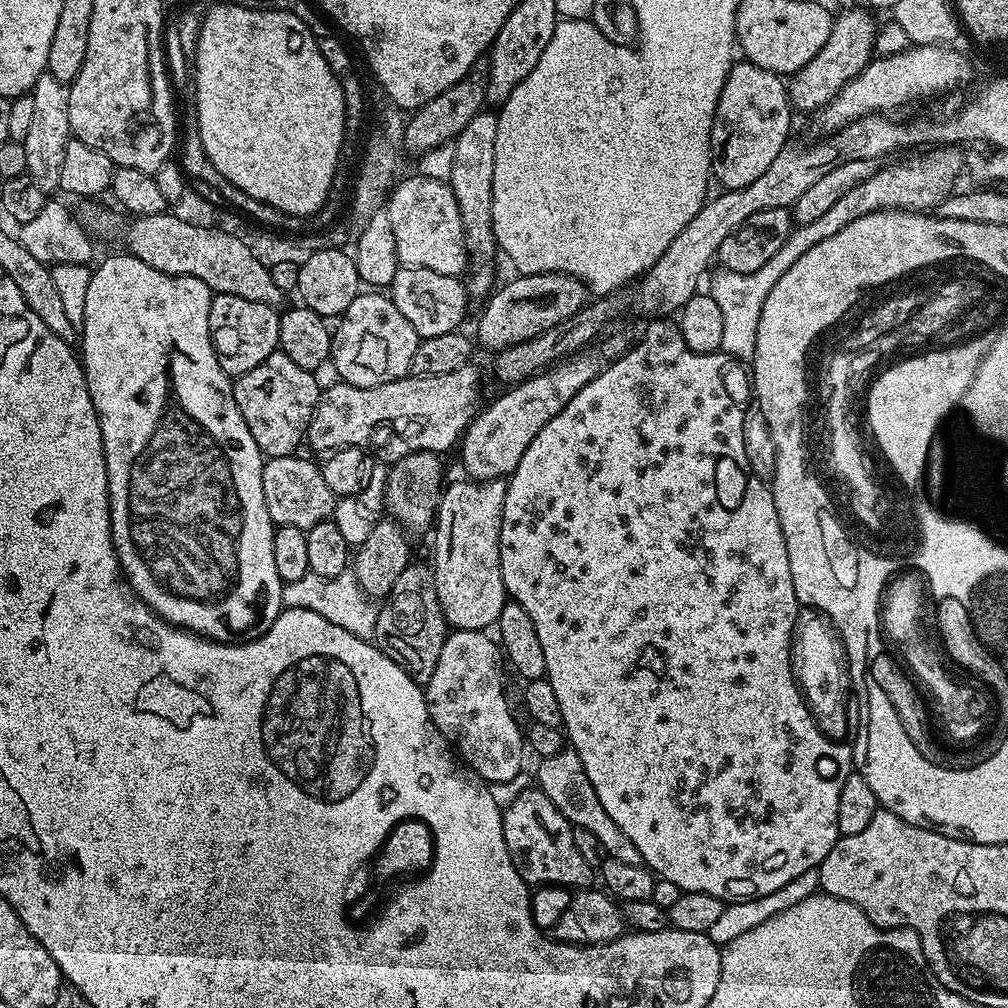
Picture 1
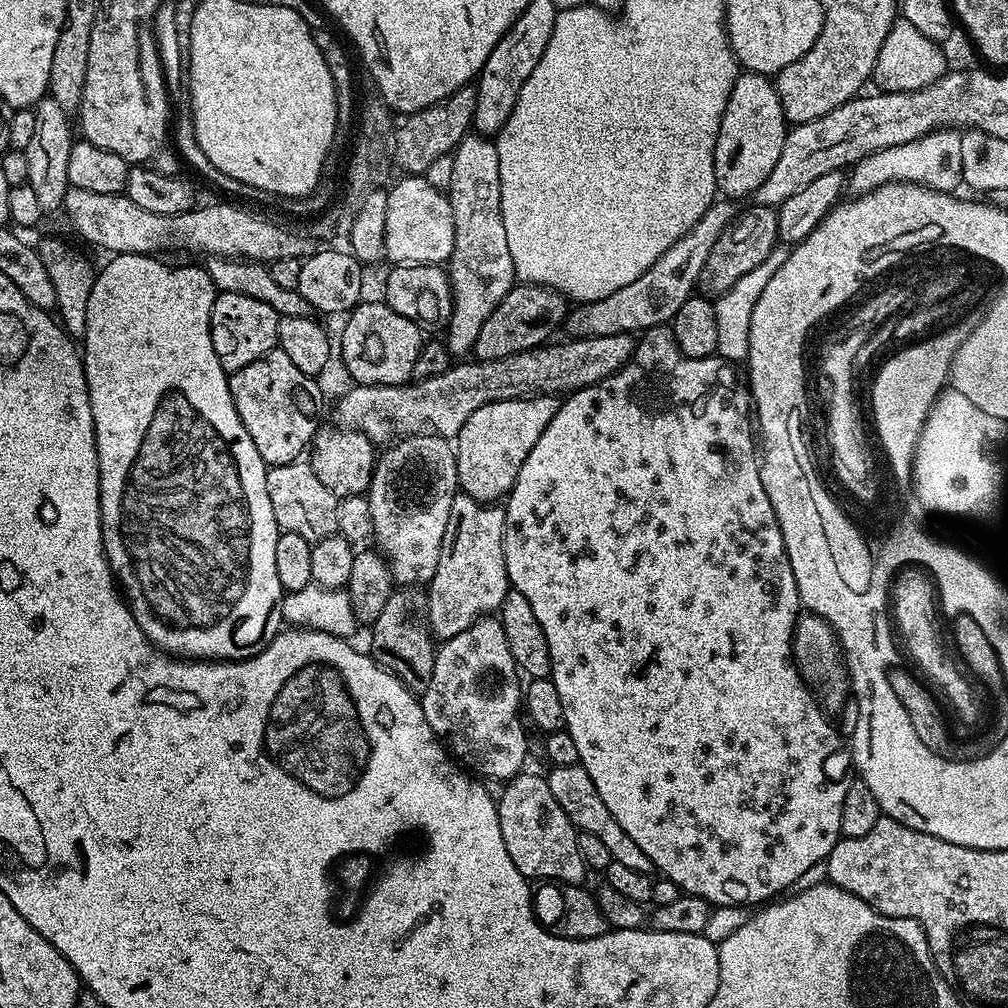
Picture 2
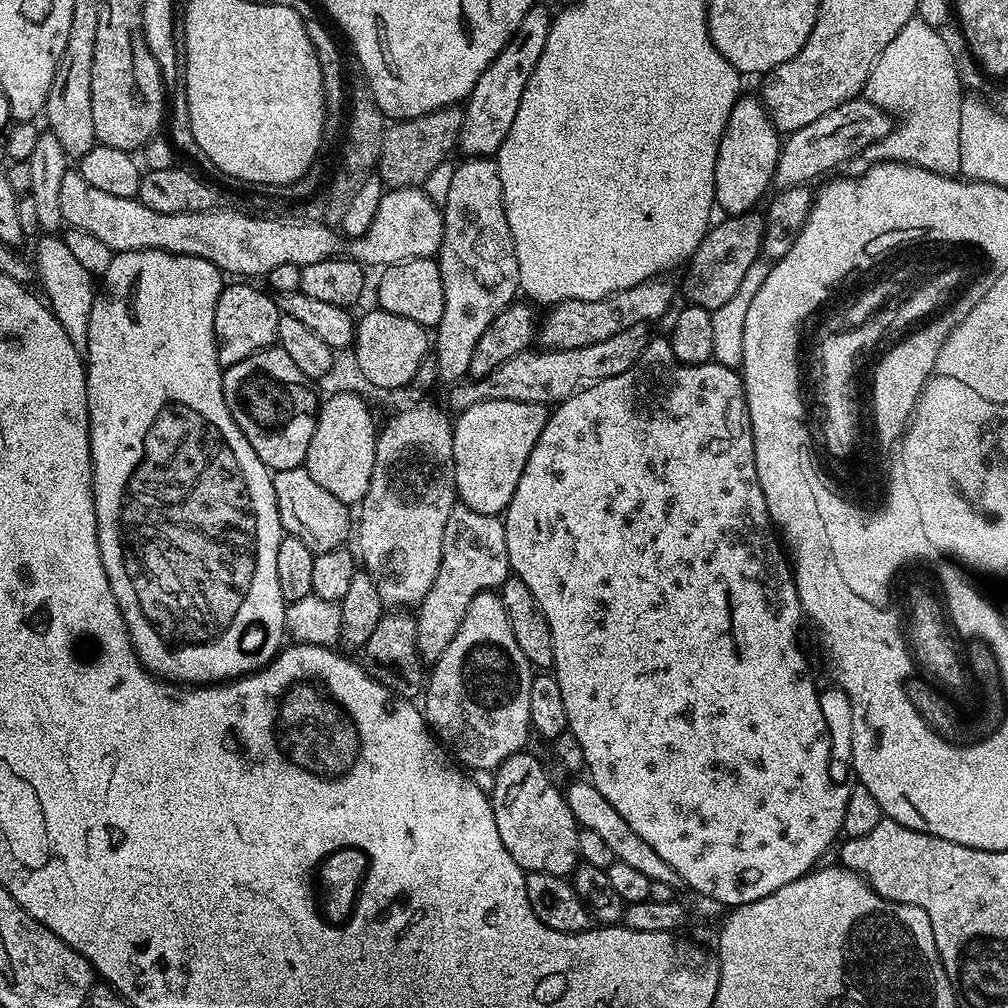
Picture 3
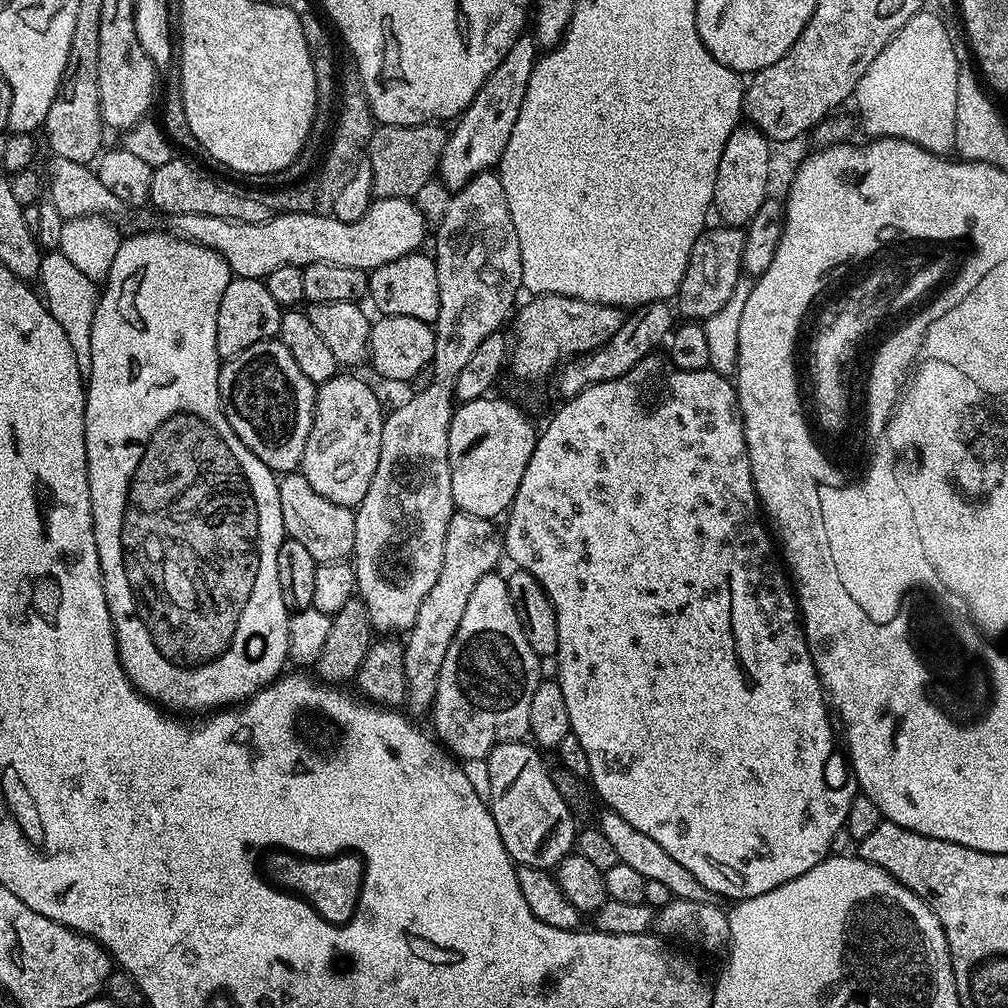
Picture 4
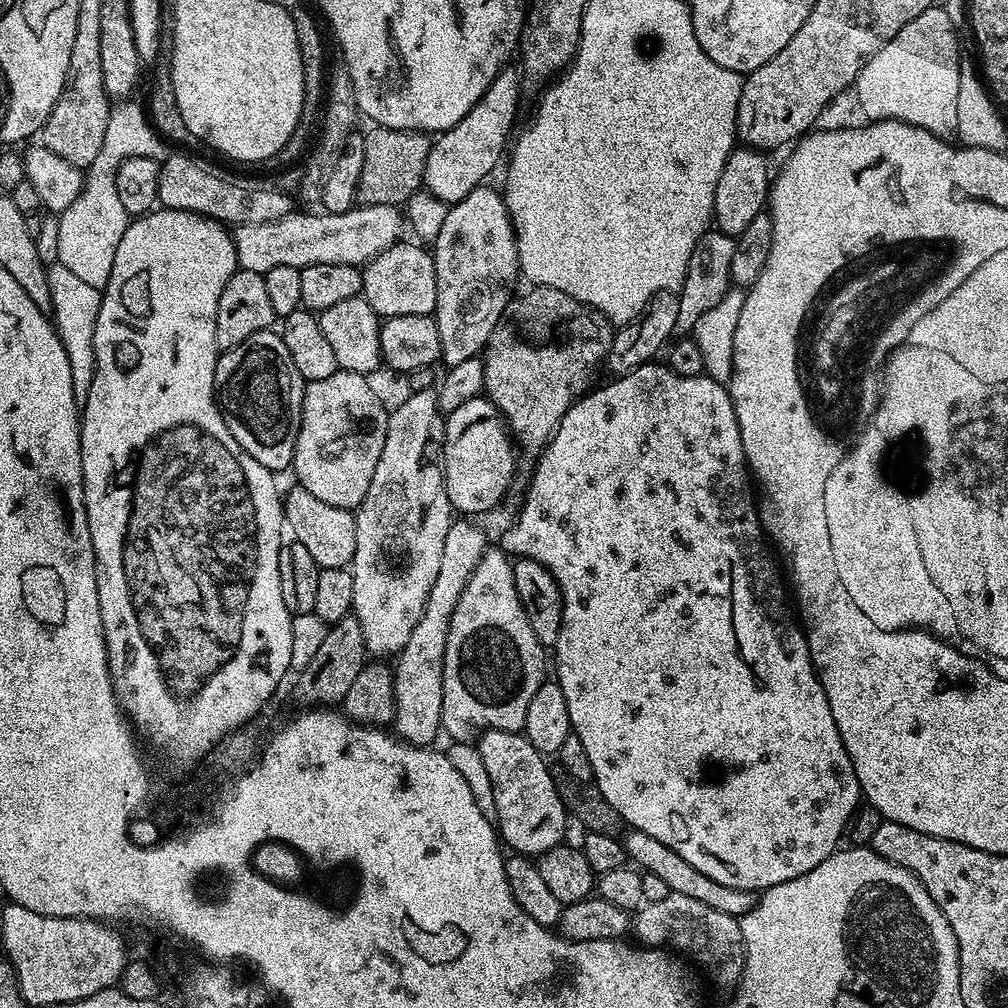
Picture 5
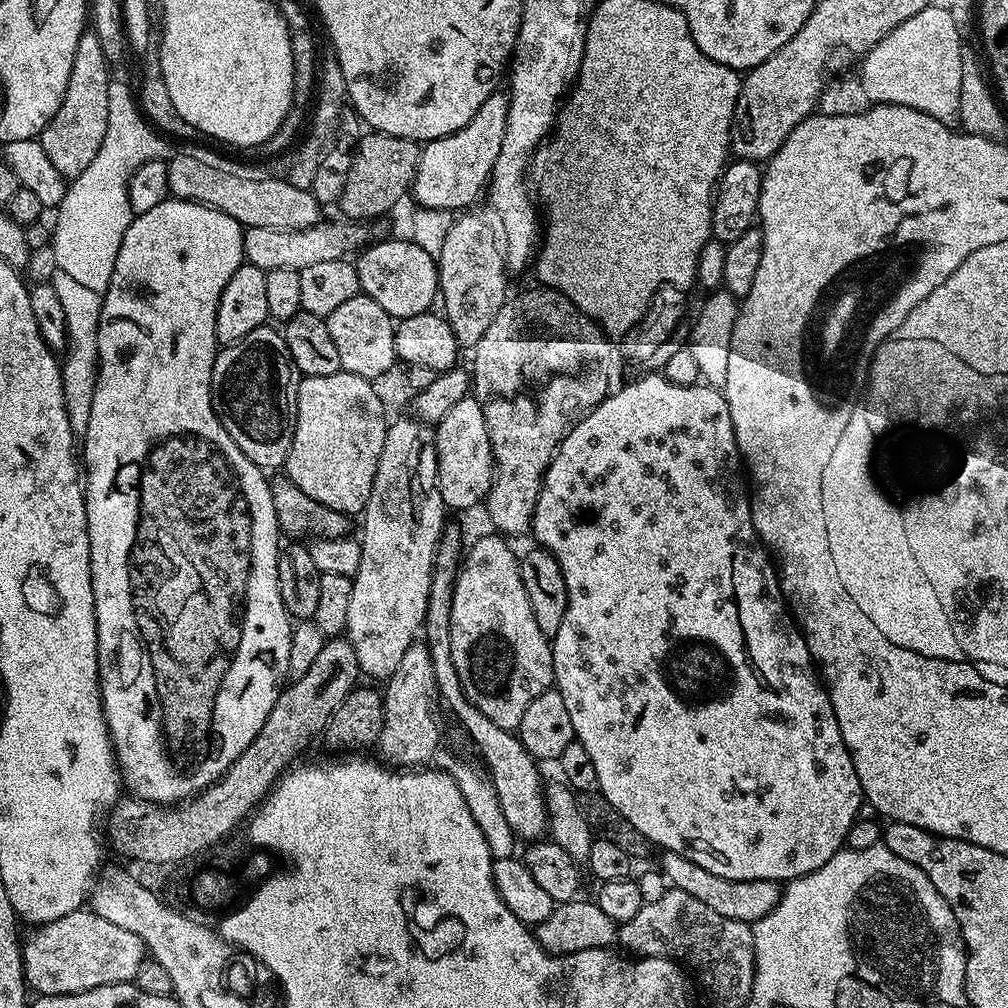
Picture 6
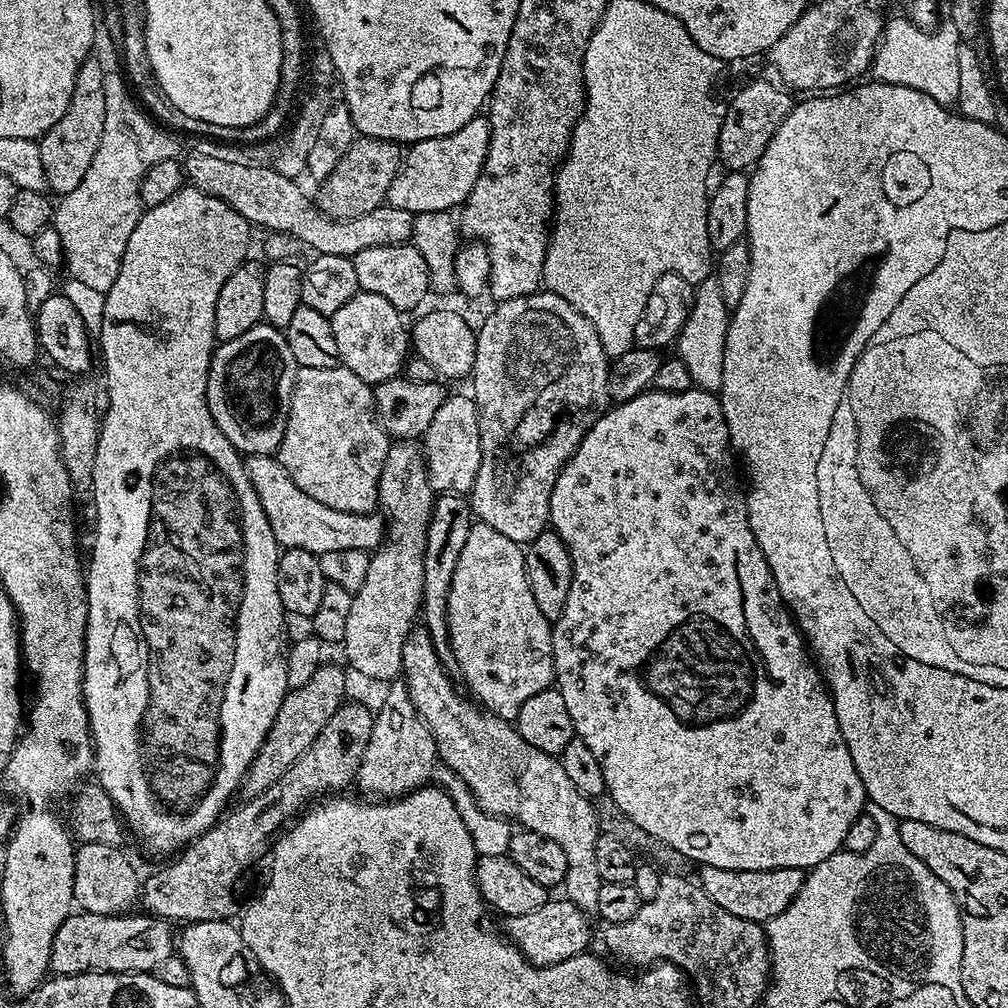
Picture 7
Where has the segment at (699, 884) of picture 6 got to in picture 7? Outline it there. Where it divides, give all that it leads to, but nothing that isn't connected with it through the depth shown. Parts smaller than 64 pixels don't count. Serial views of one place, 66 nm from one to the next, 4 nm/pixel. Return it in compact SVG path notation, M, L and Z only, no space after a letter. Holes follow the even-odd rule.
M709 864L703 865L699 869L700 877L698 883L702 891L709 896L726 914L735 914L737 918L746 918L755 924L764 924L773 920L802 890L804 877L806 875L803 868L775 868L774 870L726 870L725 868L715 868Z

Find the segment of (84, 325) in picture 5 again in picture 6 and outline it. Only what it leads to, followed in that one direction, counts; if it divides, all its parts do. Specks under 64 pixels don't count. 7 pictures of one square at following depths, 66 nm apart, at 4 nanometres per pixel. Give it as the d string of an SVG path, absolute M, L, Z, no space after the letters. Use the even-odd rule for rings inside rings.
M57 270L52 275L50 283L55 293L58 294L59 301L62 302L65 311L66 334L68 335L66 355L63 357L60 370L64 405L66 406L66 414L70 418L73 433L83 434L90 422L90 402L94 402L96 375L100 369L98 326L104 301L100 294L90 290L89 287L83 287L81 283L77 283L75 279L70 278L69 274L62 271Z

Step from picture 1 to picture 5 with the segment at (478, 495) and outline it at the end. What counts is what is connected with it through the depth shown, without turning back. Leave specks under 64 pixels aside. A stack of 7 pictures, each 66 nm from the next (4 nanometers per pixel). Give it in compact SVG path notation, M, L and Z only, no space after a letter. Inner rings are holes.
M453 519L450 530L446 530L446 542L442 542L442 562L438 566L438 578L434 586L430 586L430 598L426 598L426 606L422 618L418 618L418 626L414 626L406 646L402 646L402 650L394 660L392 673L396 702L394 732L407 744L428 746L433 743L432 739L436 735L441 735L444 655L450 618L458 606L458 600L462 598L462 590L466 590L466 582L470 582L470 574L489 548L487 534L471 519Z

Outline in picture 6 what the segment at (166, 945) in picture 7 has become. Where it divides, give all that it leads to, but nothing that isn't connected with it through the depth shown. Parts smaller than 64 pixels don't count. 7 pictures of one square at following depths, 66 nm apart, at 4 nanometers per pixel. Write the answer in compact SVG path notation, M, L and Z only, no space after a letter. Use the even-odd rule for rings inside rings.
M91 910L71 912L54 922L37 927L32 937L22 944L24 953L24 978L33 993L42 996L58 994L74 994L82 990L92 990L94 986L110 986L111 984L127 984L135 981L140 968L146 963L146 947L143 939L130 930L122 930L122 926L114 926L114 922L106 922Z

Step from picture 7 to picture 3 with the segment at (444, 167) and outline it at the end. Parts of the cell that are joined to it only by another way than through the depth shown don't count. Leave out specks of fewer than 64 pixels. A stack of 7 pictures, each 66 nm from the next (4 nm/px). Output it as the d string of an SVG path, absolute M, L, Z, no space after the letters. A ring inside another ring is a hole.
M536 3L526 18L522 18L518 30L514 30L510 42L506 42L498 58L482 70L482 78L478 78L464 108L458 148L461 153L464 151L465 157L495 157L502 142L506 142L506 134L510 134L510 125L514 123L514 114L518 114L518 102L522 102L522 90L526 90L526 82L530 82L530 74L534 74L538 58L542 58L542 50L546 50L546 38L552 29L553 19L553 13L548 13L543 3Z

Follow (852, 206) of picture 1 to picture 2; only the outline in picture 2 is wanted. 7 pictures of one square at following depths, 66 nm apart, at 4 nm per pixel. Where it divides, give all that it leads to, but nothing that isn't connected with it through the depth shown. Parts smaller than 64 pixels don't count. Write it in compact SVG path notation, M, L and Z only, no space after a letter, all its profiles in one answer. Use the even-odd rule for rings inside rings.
M938 128L928 135L918 138L914 142L906 142L902 146L890 146L886 150L878 150L866 158L862 158L851 169L850 188L853 193L863 194L873 192L875 188L881 188L884 184L903 182L906 184L918 184L925 188L933 188L935 192L955 193L956 187L964 184L962 178L962 135L959 131L950 128Z

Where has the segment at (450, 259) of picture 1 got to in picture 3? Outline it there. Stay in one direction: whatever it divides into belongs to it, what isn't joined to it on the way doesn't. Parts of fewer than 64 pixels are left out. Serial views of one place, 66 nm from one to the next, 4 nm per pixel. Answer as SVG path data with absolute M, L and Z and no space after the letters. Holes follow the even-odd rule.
M388 188L378 202L377 213L370 222L366 234L355 237L346 249L351 259L360 261L365 266L380 264L401 264L407 260L427 260L440 251L444 233L444 213L441 205L434 203L419 188Z

